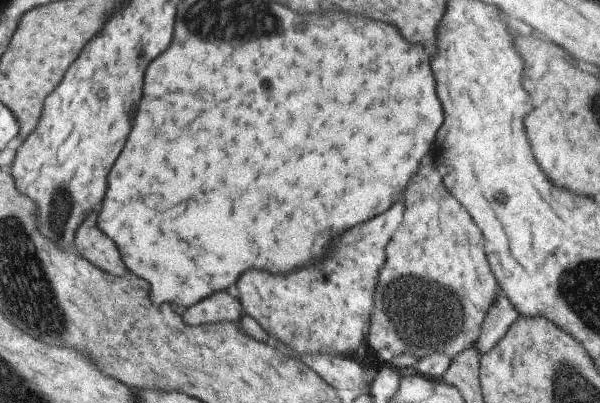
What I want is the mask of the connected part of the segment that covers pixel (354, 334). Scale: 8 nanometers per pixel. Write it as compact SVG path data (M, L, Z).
M396 202L376 218L358 224L328 244L328 256L320 264L308 264L308 270L288 274L268 274L248 270L240 278L238 290L244 312L258 320L270 336L292 346L298 352L334 352L354 356L364 346L366 326L374 306L374 290L380 266L384 264L384 246L400 224L402 206Z

